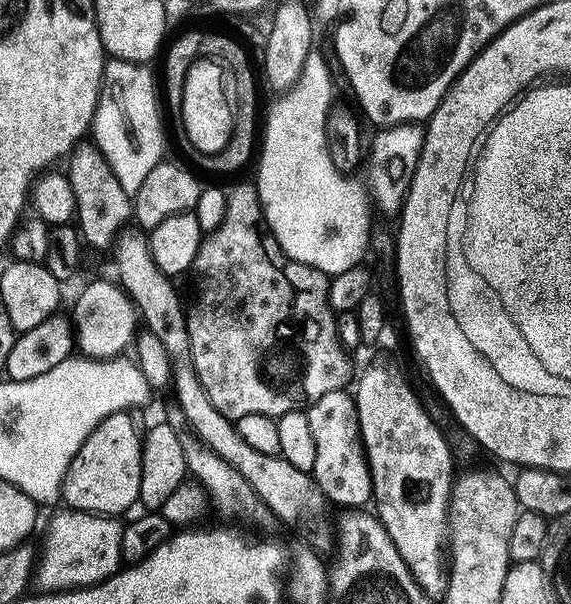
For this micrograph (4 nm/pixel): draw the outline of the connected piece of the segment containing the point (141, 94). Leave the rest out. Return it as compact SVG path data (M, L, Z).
M107 58L102 64L102 90L94 110L92 139L116 175L124 192L131 197L144 185L148 173L163 162L166 135L162 132L162 111L158 108L160 91L154 88L154 75L146 65Z

